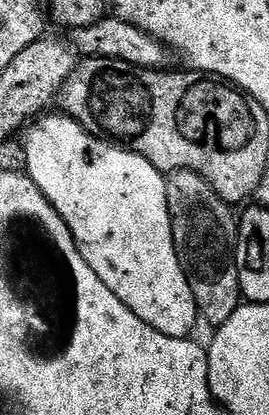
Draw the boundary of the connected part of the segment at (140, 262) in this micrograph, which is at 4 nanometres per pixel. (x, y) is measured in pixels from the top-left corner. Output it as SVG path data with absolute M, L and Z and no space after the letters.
M48 112L43 116L37 117L23 131L25 166L23 166L23 169L28 177L34 180L34 184L40 189L42 196L46 196L48 203L56 209L58 216L62 216L62 220L70 228L72 239L76 241L76 246L82 252L86 264L90 264L90 268L94 268L98 280L102 280L102 284L106 284L106 288L110 288L110 292L114 292L114 296L118 296L118 300L122 300L122 304L126 304L126 308L130 308L130 312L134 312L134 316L138 316L138 320L150 324L150 328L162 332L162 336L170 336L171 338L189 337L193 333L191 330L195 328L196 322L198 323L196 301L194 300L194 292L190 292L188 278L184 275L184 269L176 255L176 245L174 244L172 225L170 224L170 212L166 204L165 175L161 174L158 168L154 168L154 164L150 164L150 160L146 160L129 150L124 150L121 146L114 146L110 142L105 142L102 138L95 138L89 130L84 129L83 126L79 126L67 114L63 112L52 113Z

